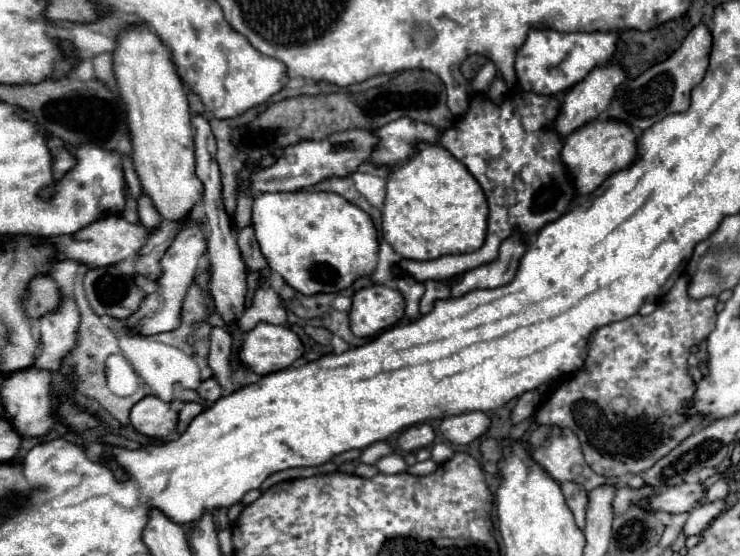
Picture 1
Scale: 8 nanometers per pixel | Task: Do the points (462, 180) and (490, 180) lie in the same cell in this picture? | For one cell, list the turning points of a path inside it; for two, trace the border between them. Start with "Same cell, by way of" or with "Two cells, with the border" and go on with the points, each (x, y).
Two cells, with the border (486, 235), (489, 207), (485, 193), (479, 182), (467, 170), (467, 167), (462, 162), (459, 162), (446, 148), (443, 148), (440, 143)

